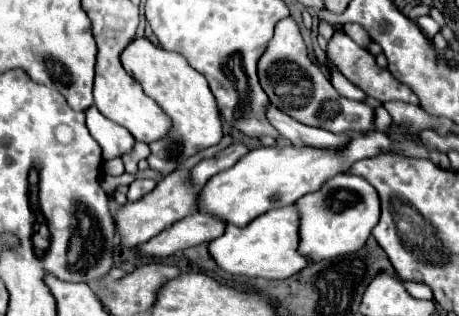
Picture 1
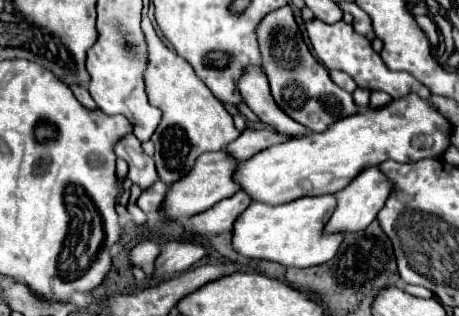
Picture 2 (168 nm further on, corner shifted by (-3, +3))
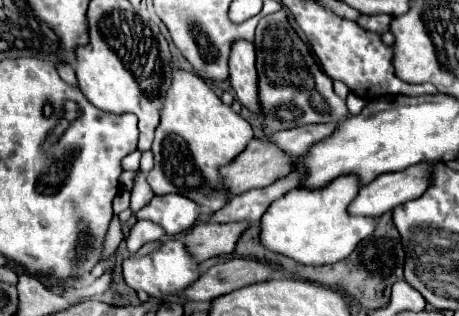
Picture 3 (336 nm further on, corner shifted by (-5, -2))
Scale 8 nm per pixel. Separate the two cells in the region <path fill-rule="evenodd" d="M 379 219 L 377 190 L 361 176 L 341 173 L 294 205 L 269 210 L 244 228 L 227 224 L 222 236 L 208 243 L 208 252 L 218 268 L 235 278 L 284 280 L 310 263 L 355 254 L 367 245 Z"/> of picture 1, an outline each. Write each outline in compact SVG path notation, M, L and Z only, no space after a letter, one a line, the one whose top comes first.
M347 173L329 178L319 190L304 194L294 205L299 223L298 252L309 258L310 263L355 254L367 245L380 219L377 190L365 178Z
M295 205L269 210L244 228L227 224L222 236L208 243L208 252L218 268L235 278L284 280L310 264L309 258L298 252L298 226Z

